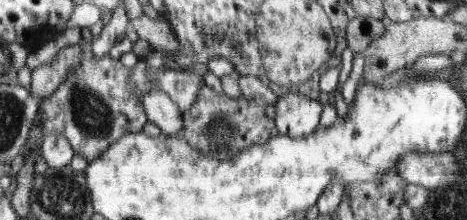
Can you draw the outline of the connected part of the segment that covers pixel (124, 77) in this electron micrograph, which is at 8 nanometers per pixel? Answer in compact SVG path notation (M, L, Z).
M82 49L80 60L60 87L40 101L36 118L42 120L42 134L64 134L75 154L93 161L127 134L142 132L147 114L142 100L134 93L134 86L144 94L151 91L151 86L146 86L142 61L138 60L133 68L127 68L120 59L112 60L109 54L100 59L94 57L92 49Z

